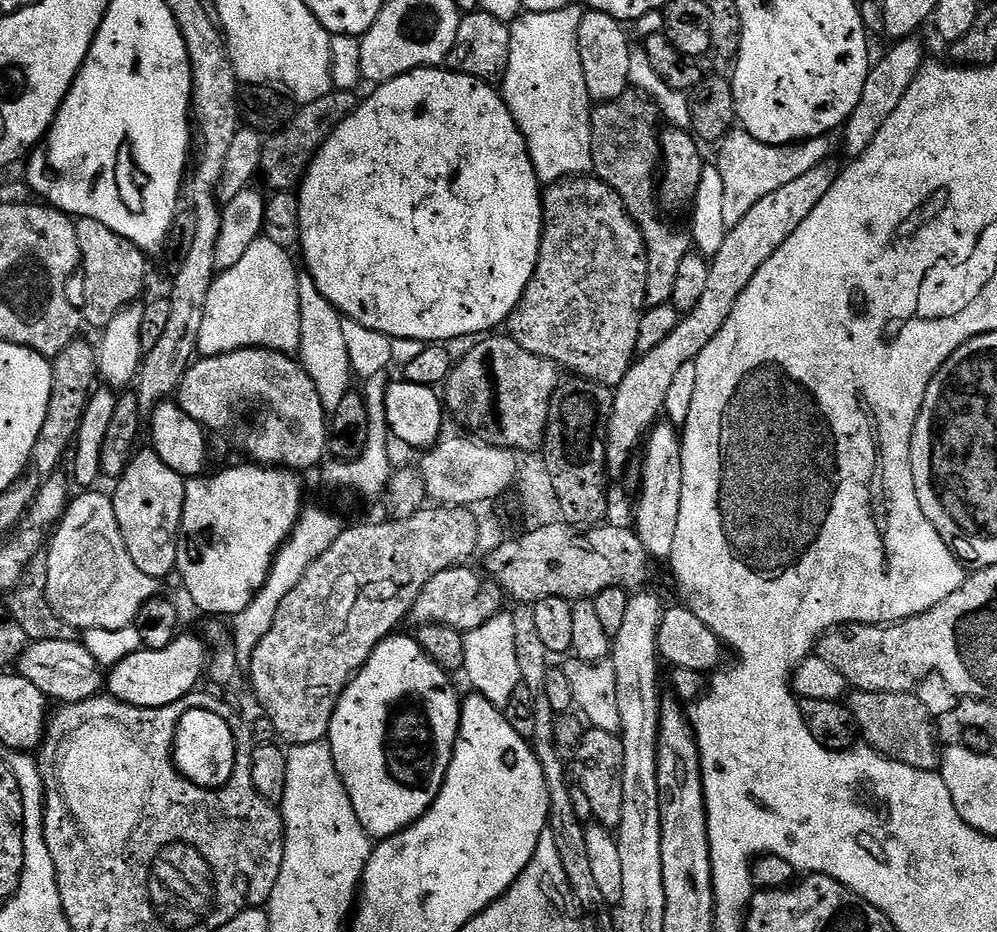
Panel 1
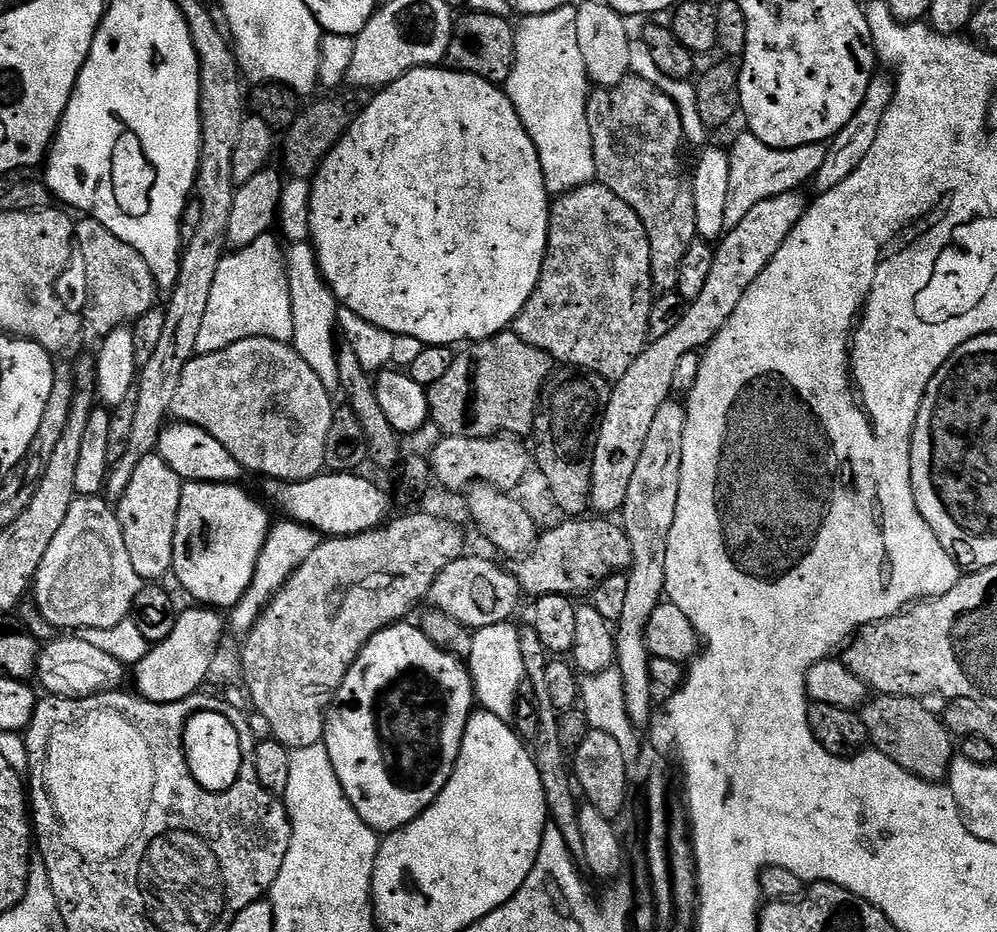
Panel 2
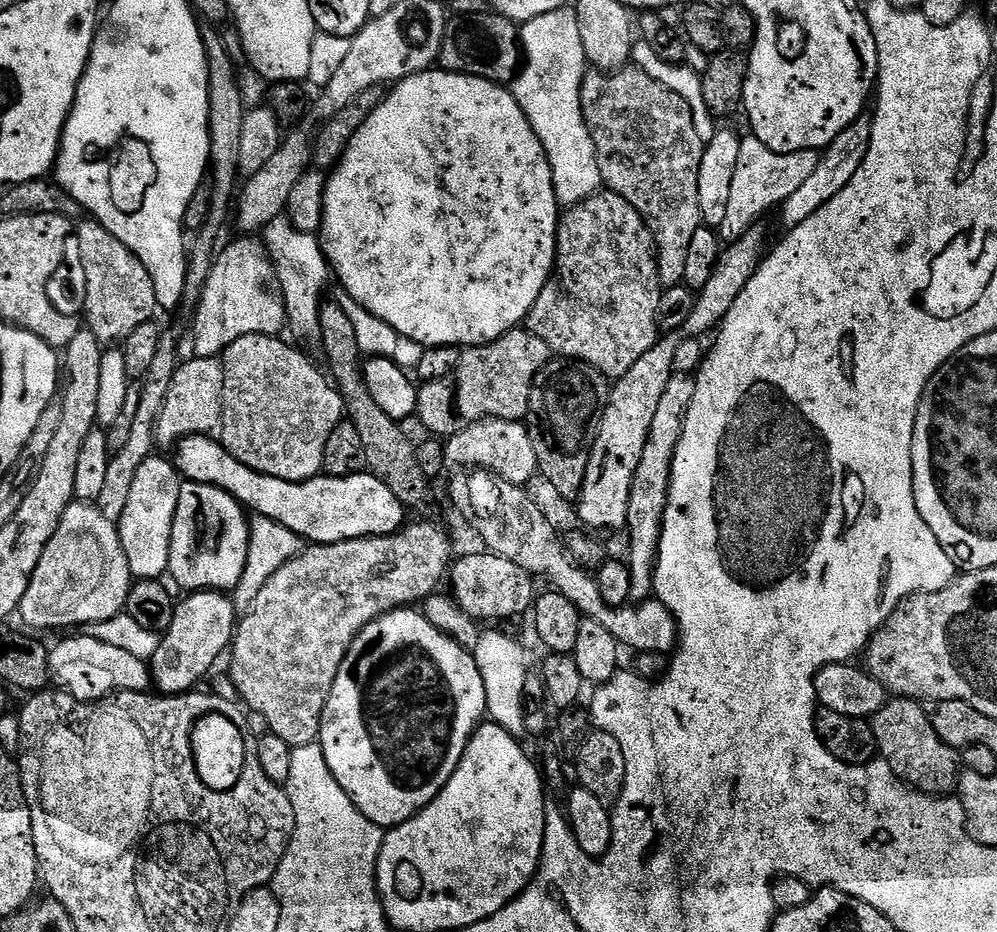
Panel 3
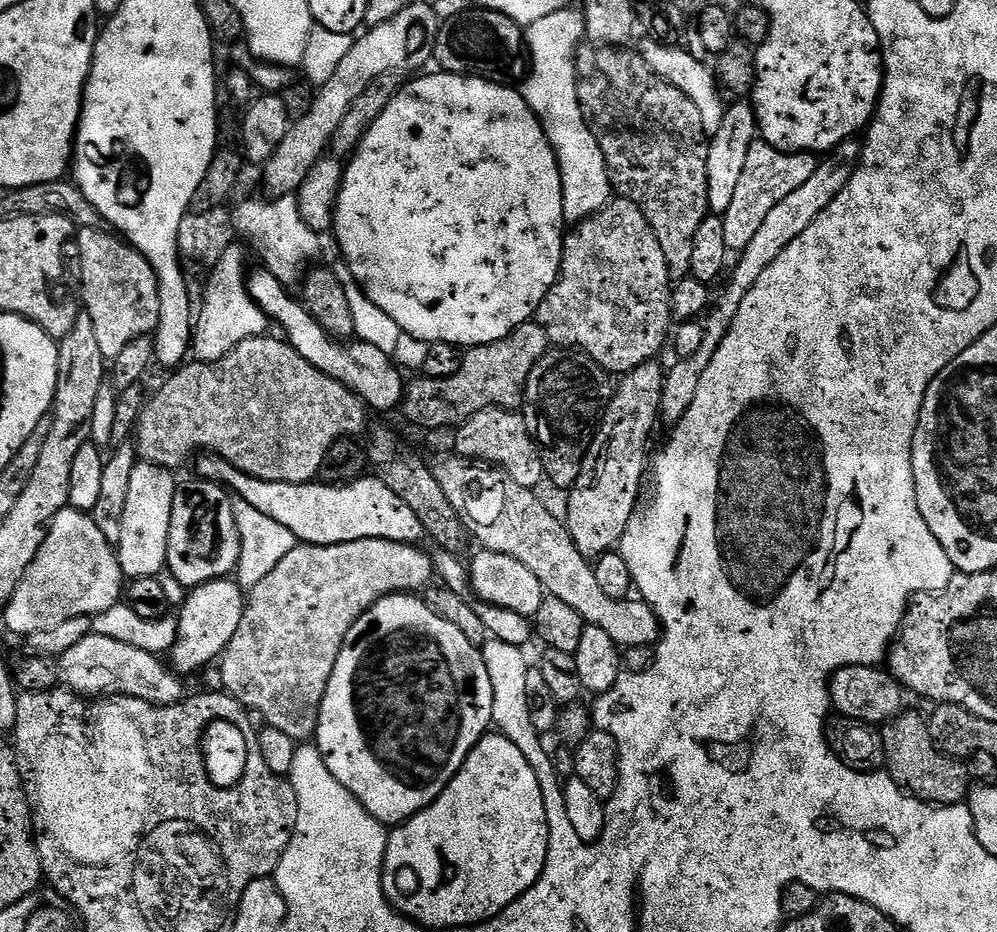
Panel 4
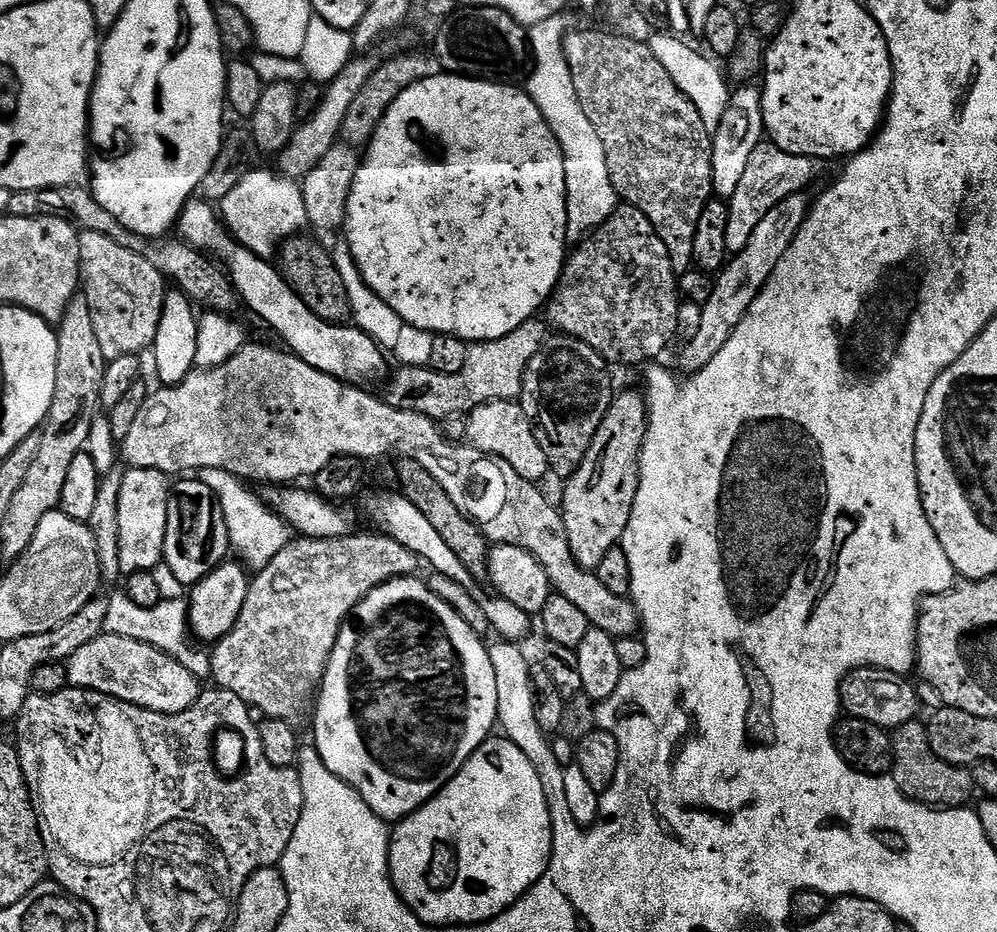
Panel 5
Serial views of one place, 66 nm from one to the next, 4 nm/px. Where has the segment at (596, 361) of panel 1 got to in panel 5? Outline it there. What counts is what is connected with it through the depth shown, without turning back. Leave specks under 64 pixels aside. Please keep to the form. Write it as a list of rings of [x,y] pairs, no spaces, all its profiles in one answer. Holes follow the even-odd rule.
[[[624,204],[577,248],[580,249],[573,256],[571,253],[567,257],[564,275],[546,305],[547,323],[557,333],[586,342],[586,346],[594,349],[596,355],[609,365],[647,365],[659,361],[656,359],[671,346],[672,340],[677,339],[682,297],[678,291],[678,274],[670,266],[666,242],[662,242],[654,226],[650,226],[650,218],[646,218],[642,210]]]

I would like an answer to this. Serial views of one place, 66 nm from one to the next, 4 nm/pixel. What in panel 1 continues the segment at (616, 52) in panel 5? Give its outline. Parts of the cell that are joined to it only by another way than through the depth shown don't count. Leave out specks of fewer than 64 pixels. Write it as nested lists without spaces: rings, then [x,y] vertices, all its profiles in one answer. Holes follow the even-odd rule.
[[[628,90],[613,100],[597,103],[592,109],[592,172],[597,180],[606,182],[606,186],[619,194],[640,228],[646,246],[648,308],[672,303],[682,258],[686,258],[686,254],[694,248],[691,235],[687,231],[679,232],[663,216],[665,213],[658,199],[658,169],[662,164],[658,129],[661,124],[660,109],[647,96],[635,90]]]

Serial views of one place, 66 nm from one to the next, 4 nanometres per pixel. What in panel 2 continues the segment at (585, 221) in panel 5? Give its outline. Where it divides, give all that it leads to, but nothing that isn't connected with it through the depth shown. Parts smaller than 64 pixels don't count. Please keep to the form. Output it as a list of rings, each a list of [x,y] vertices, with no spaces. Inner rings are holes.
[[[566,2],[550,14],[523,17],[515,29],[516,61],[506,85],[510,102],[538,150],[544,181],[553,197],[596,180],[594,146],[586,122],[590,83],[578,46],[575,16],[576,8]]]

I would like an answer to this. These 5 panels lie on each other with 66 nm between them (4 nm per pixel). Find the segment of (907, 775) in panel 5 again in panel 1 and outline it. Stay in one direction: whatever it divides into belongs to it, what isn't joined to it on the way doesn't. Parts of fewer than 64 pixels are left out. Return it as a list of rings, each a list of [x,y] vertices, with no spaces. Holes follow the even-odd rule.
[[[857,692],[846,700],[854,714],[863,743],[881,756],[902,762],[911,768],[935,772],[942,759],[941,745],[936,745],[936,724],[928,708],[912,692]]]

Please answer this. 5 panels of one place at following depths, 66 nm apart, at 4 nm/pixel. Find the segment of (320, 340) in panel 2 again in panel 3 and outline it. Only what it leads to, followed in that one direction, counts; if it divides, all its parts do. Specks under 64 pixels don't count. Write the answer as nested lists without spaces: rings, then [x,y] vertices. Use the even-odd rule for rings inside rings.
[[[287,215],[274,218],[274,222],[264,228],[262,239],[272,260],[272,269],[276,272],[274,284],[284,302],[287,331],[292,331],[301,340],[301,345],[319,345],[320,307],[326,302],[324,291],[328,288],[328,276],[330,280],[324,245],[313,233],[300,232],[289,222]]]

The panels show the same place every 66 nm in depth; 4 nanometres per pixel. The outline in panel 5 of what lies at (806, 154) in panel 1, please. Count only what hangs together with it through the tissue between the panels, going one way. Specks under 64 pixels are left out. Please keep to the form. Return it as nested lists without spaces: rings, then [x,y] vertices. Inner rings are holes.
[[[761,142],[754,154],[750,154],[750,162],[746,162],[746,174],[742,174],[742,182],[738,182],[738,190],[734,190],[732,199],[727,201],[728,225],[726,226],[726,246],[729,253],[735,254],[746,250],[746,242],[750,242],[750,234],[758,227],[758,222],[774,210],[786,198],[795,192],[804,192],[812,180],[813,161],[806,156],[795,156],[782,150],[777,144]]]

